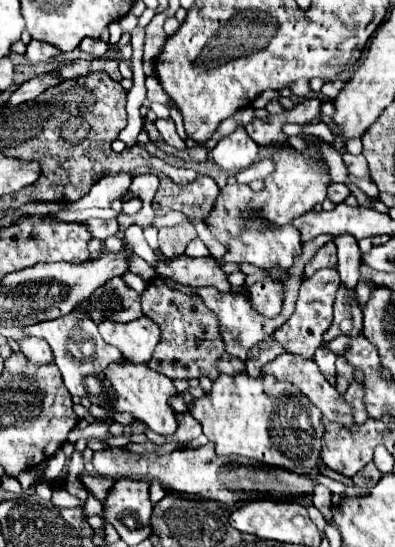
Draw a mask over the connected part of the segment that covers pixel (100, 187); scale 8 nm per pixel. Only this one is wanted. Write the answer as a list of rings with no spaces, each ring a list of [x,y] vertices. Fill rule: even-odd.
[[[128,173],[108,175],[108,177],[100,179],[100,181],[92,187],[90,195],[82,197],[82,199],[76,201],[76,203],[68,203],[68,205],[64,205],[64,207],[66,207],[68,211],[70,211],[70,209],[80,211],[80,209],[88,209],[88,207],[102,207],[102,209],[106,209],[106,207],[112,205],[114,199],[118,199],[118,197],[130,187],[130,181],[132,181],[132,177],[130,177]]]

